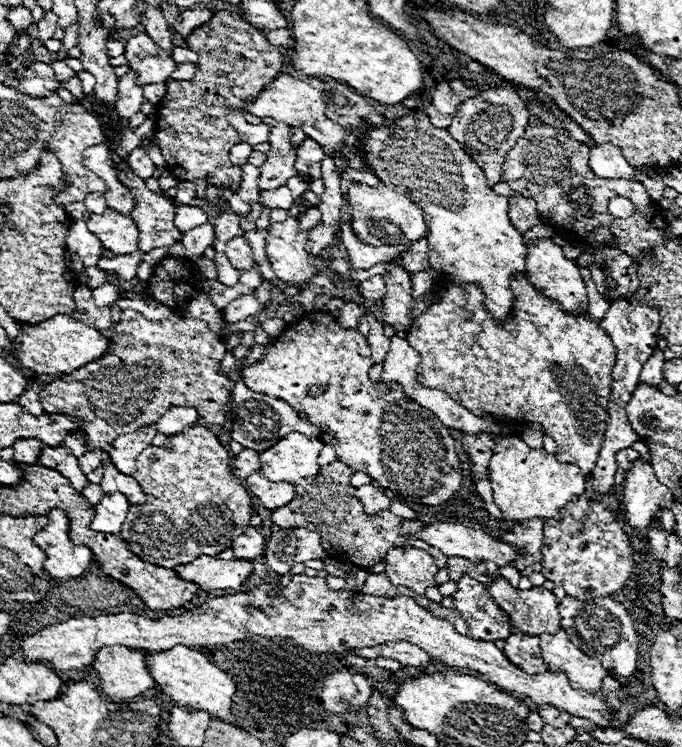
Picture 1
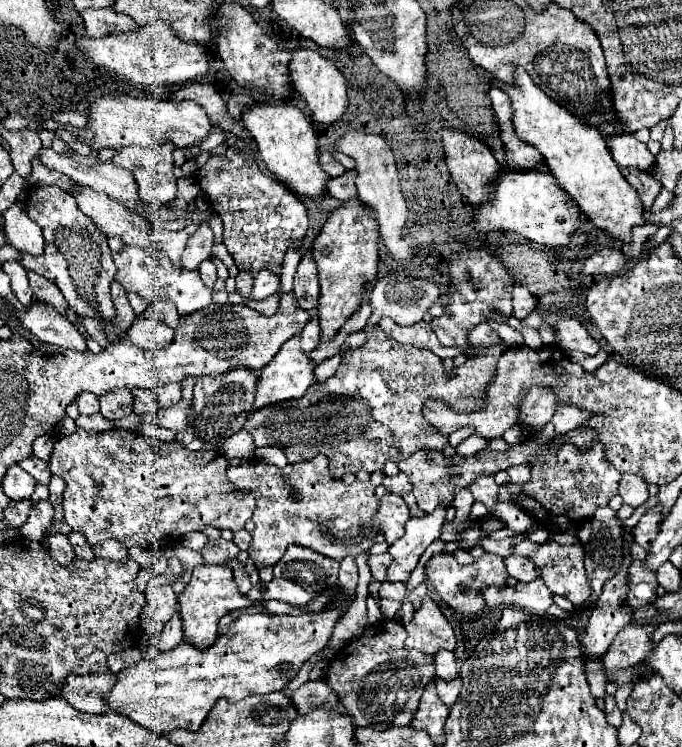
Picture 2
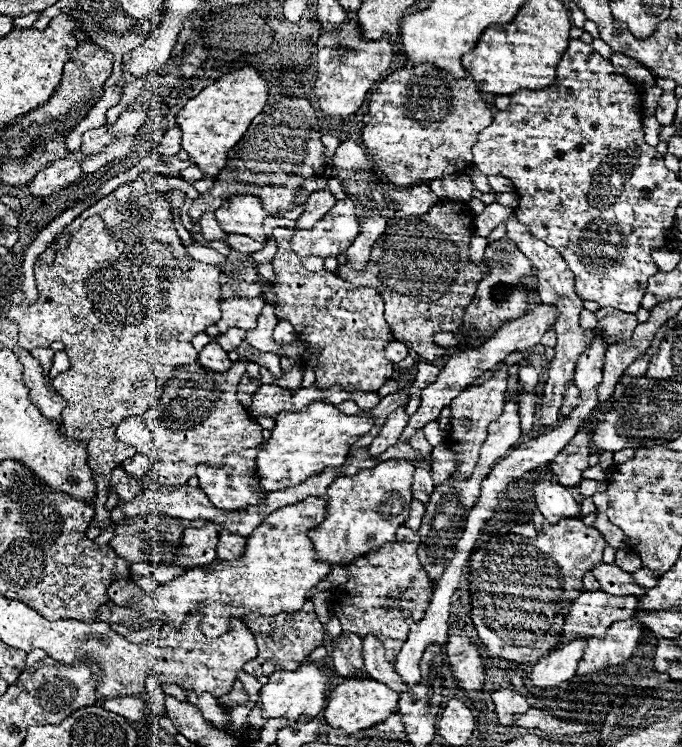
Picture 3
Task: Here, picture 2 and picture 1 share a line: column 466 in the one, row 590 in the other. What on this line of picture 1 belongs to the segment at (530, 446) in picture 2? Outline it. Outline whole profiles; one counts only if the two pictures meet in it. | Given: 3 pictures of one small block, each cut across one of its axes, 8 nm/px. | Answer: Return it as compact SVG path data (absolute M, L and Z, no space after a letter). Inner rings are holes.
M470 576L458 580L458 590L454 592L454 610L458 610L460 616L466 620L468 636L476 636L476 640L494 642L494 640L506 640L512 634L508 632L508 618L504 616L504 612L500 612L496 602L490 598L488 590Z

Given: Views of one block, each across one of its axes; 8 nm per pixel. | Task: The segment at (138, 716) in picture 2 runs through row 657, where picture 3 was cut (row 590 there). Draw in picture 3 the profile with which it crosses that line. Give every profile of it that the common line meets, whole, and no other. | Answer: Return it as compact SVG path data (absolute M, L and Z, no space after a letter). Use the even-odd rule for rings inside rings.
M308 496L294 506L284 506L270 512L250 534L246 552L240 560L222 560L220 564L212 566L210 572L202 568L188 570L184 576L178 576L172 582L158 584L152 596L142 594L132 606L142 614L142 630L150 628L156 620L180 626L192 610L200 608L204 616L200 630L206 636L220 636L228 630L232 616L240 618L248 612L274 616L280 612L302 610L304 602L308 600L308 592L316 588L332 570L330 562L316 560L314 544L308 538L310 528L316 528L324 518L326 500L314 496Z

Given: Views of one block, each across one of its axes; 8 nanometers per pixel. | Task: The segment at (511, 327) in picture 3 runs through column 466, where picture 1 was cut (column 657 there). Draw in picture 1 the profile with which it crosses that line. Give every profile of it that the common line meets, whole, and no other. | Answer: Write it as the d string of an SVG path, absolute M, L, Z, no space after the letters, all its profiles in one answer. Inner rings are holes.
M662 350L652 352L652 356L642 366L640 380L644 380L646 384L652 384L652 386L658 386L664 380L662 366L664 366L664 354L662 354Z

